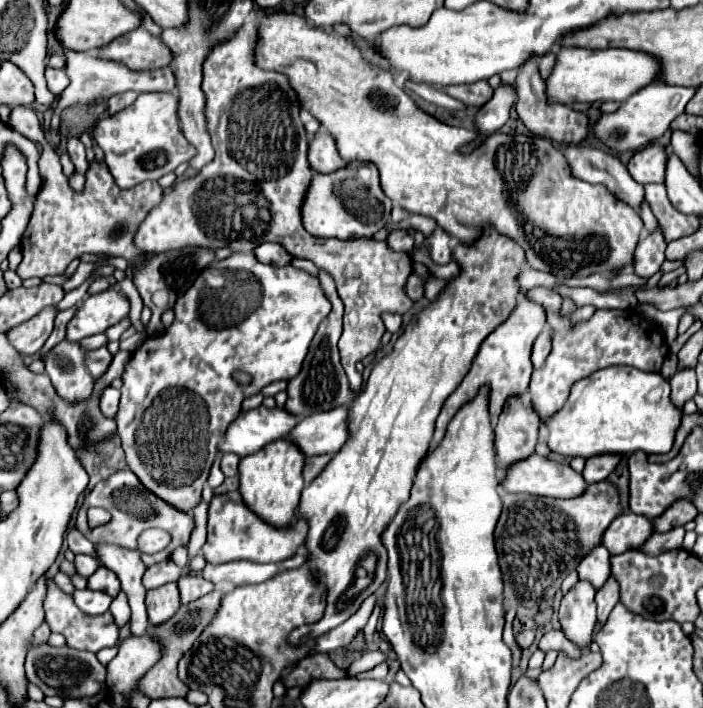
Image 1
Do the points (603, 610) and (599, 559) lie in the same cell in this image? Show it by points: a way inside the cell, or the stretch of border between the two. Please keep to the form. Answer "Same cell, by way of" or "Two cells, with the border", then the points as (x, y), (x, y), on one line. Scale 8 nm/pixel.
Two cells, with the border (596, 591), (600, 591), (603, 588), (603, 585), (605, 585), (605, 583), (607, 582), (608, 576), (611, 576)

